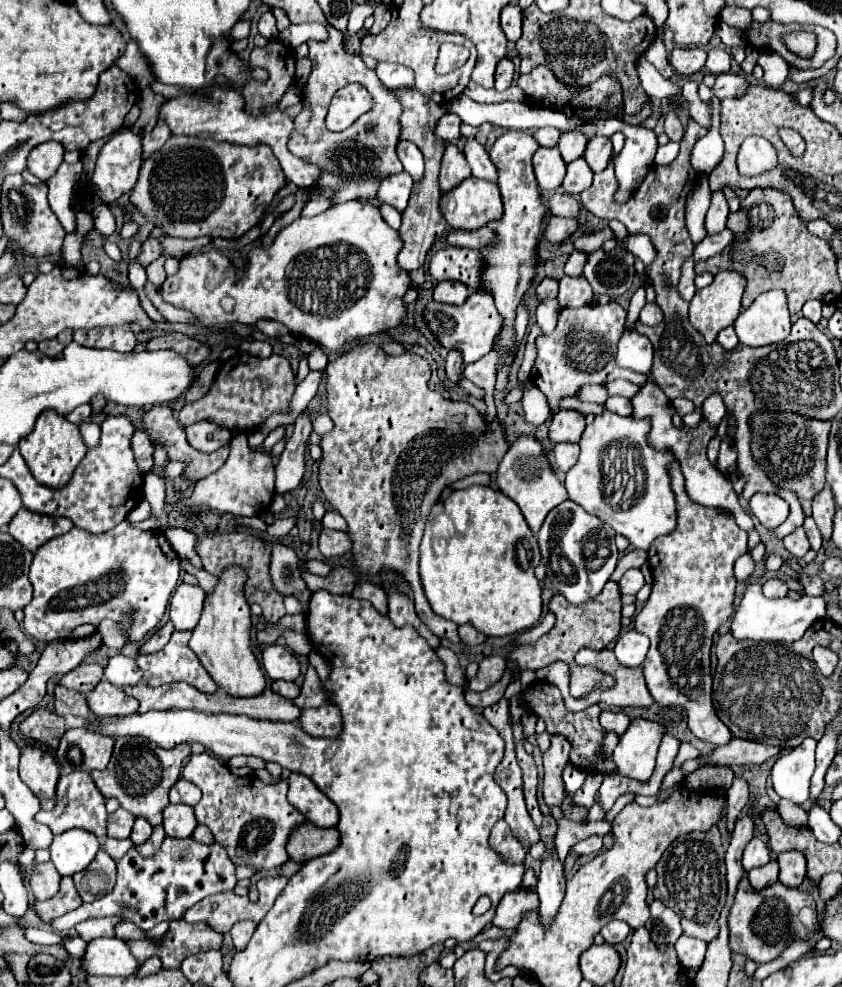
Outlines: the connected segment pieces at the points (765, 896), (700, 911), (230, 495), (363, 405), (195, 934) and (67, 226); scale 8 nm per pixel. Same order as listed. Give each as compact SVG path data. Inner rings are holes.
M745 872L733 896L733 904L727 914L727 924L729 924L729 948L757 964L765 964L775 960L781 954L781 950L789 942L793 942L793 938L811 938L811 934L817 932L819 916L815 900L809 892L783 886L781 882L775 882L763 890L755 890L749 884Z
M717 826L709 832L693 832L687 840L671 842L655 870L657 884L653 888L653 896L679 914L683 932L705 942L715 940L719 936L719 914L727 898L725 850L721 846Z
M241 432L231 440L231 454L221 466L221 470L201 478L195 484L195 490L189 498L181 498L172 507L174 509L189 509L198 506L209 506L211 510L217 512L227 512L233 516L259 516L265 512L271 504L271 498L275 494L275 470L273 470L273 460L269 452L263 448L249 448L247 436Z
M363 342L335 356L327 368L327 412L333 420L333 430L321 436L319 486L331 506L347 520L349 532L339 532L339 540L349 546L319 544L325 558L343 556L353 550L353 564L365 574L377 574L385 568L397 570L409 582L415 594L415 610L433 634L449 642L459 642L457 626L433 614L419 580L419 542L425 526L425 516L439 500L441 492L455 480L487 472L495 474L505 450L509 448L499 422L487 424L479 412L465 402L445 400L439 392L429 390L431 364L417 354L389 356L379 346Z
M173 920L165 938L157 944L153 940L127 942L131 946L133 956L143 964L151 956L159 956L163 968L177 970L181 962L197 952L219 950L223 944L223 936L215 930L209 930L205 924L187 924L185 920Z
M63 162L63 166L59 166L57 174L53 174L53 178L47 180L49 206L51 206L53 214L59 218L59 222L67 234L77 230L73 202L75 202L79 178L81 178L81 168L83 168L81 162L73 164L73 166Z

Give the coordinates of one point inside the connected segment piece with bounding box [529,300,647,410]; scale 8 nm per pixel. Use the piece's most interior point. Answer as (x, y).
(581, 350)

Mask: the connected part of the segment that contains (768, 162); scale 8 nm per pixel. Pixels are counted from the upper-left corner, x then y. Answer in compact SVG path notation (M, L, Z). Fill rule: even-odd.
M749 136L741 145L737 156L737 167L745 176L757 176L771 170L777 164L777 152L761 136Z

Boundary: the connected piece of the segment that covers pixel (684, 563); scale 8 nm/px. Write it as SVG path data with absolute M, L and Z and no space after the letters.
M677 462L669 464L669 478L675 494L677 504L677 528L661 538L655 538L649 548L649 566L653 570L655 582L651 596L643 610L635 616L635 630L649 636L651 648L643 662L647 688L653 696L653 700L659 706L681 706L687 712L687 724L689 730L705 742L711 742L715 746L723 746L731 742L731 732L717 714L713 714L713 702L711 702L711 672L709 672L709 650L713 642L713 634L721 624L729 620L733 614L733 592L737 586L737 580L733 576L733 562L747 552L747 532L741 530L735 524L735 518L729 514L719 514L715 508L703 508L695 502L689 502L689 496L685 494L685 480L681 474L681 468Z

